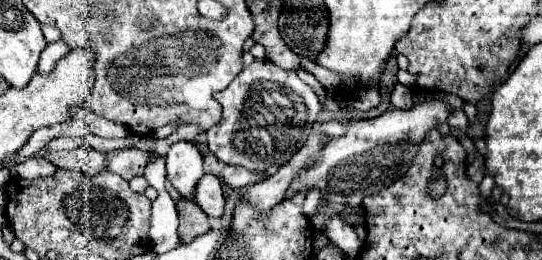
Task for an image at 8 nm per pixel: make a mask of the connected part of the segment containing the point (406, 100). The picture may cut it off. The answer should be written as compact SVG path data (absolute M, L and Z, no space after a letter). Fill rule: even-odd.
M396 83L392 95L390 95L390 105L392 109L412 109L412 89Z

